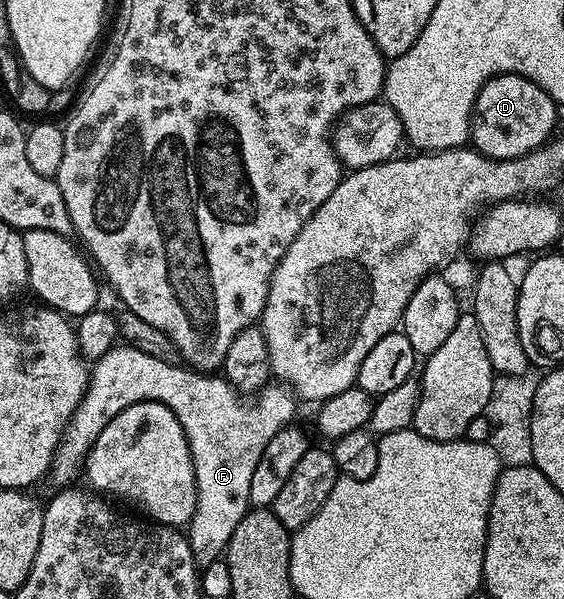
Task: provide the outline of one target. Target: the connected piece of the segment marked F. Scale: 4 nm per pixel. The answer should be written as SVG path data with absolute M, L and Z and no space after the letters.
M115 344L100 360L93 362L86 393L58 441L50 473L59 481L59 486L69 486L73 482L70 480L83 472L86 457L100 431L104 431L120 411L138 401L159 401L176 415L188 439L196 479L196 509L188 526L188 536L194 564L204 567L225 554L236 523L240 523L246 510L251 508L248 487L252 487L252 474L256 463L260 463L260 455L264 455L264 447L268 447L276 431L295 420L295 394L281 384L266 385L253 398L255 401L241 399L238 390L222 375L195 371L182 363L164 363L136 347Z

